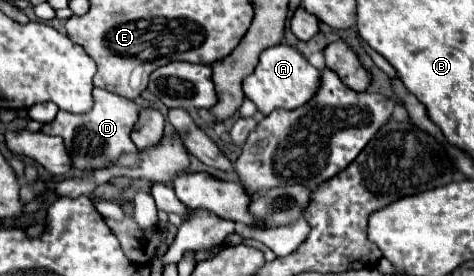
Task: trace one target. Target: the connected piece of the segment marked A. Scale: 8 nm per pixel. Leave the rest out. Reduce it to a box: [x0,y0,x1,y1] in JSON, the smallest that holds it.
[243,44,321,114]

